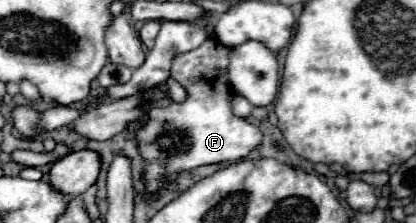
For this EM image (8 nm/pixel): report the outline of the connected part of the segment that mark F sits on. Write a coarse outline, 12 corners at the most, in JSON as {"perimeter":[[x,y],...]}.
{"perimeter":[[217,39],[173,59],[185,103],[137,131],[145,197],[177,171],[245,159],[259,127],[235,117]]}

